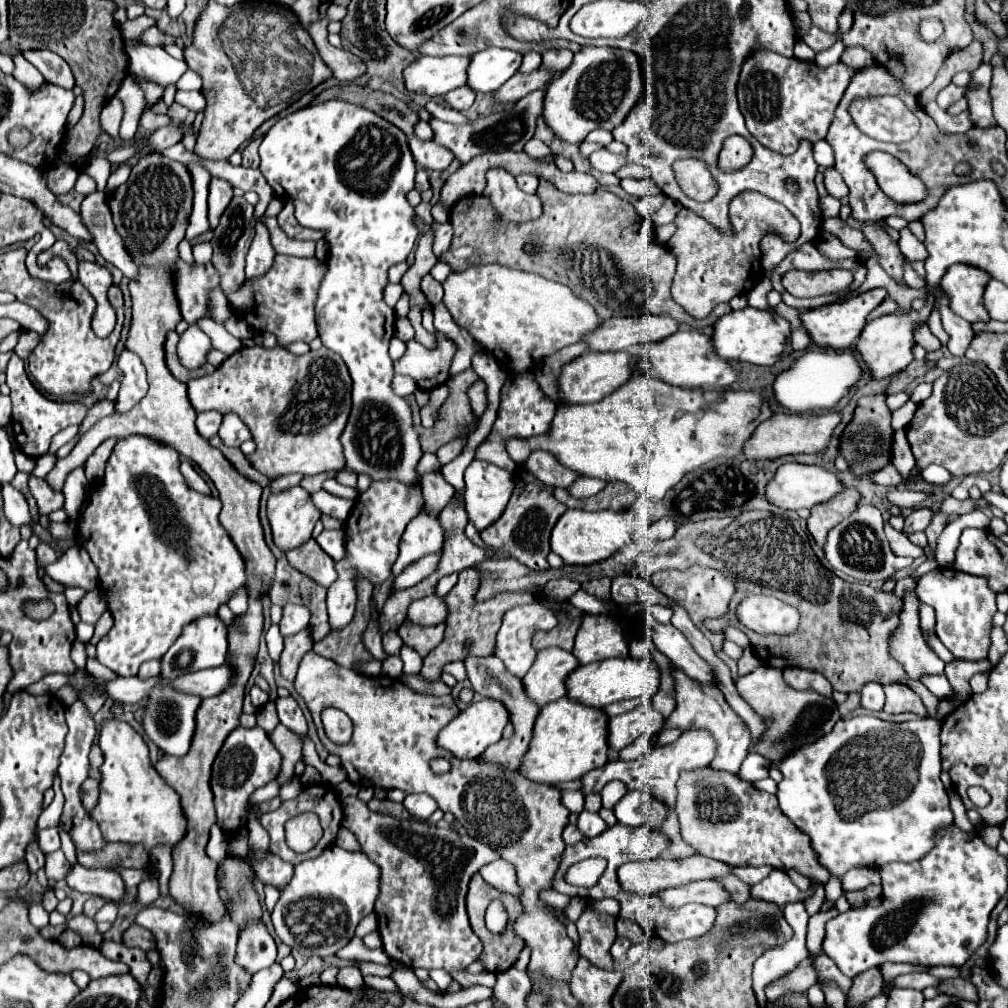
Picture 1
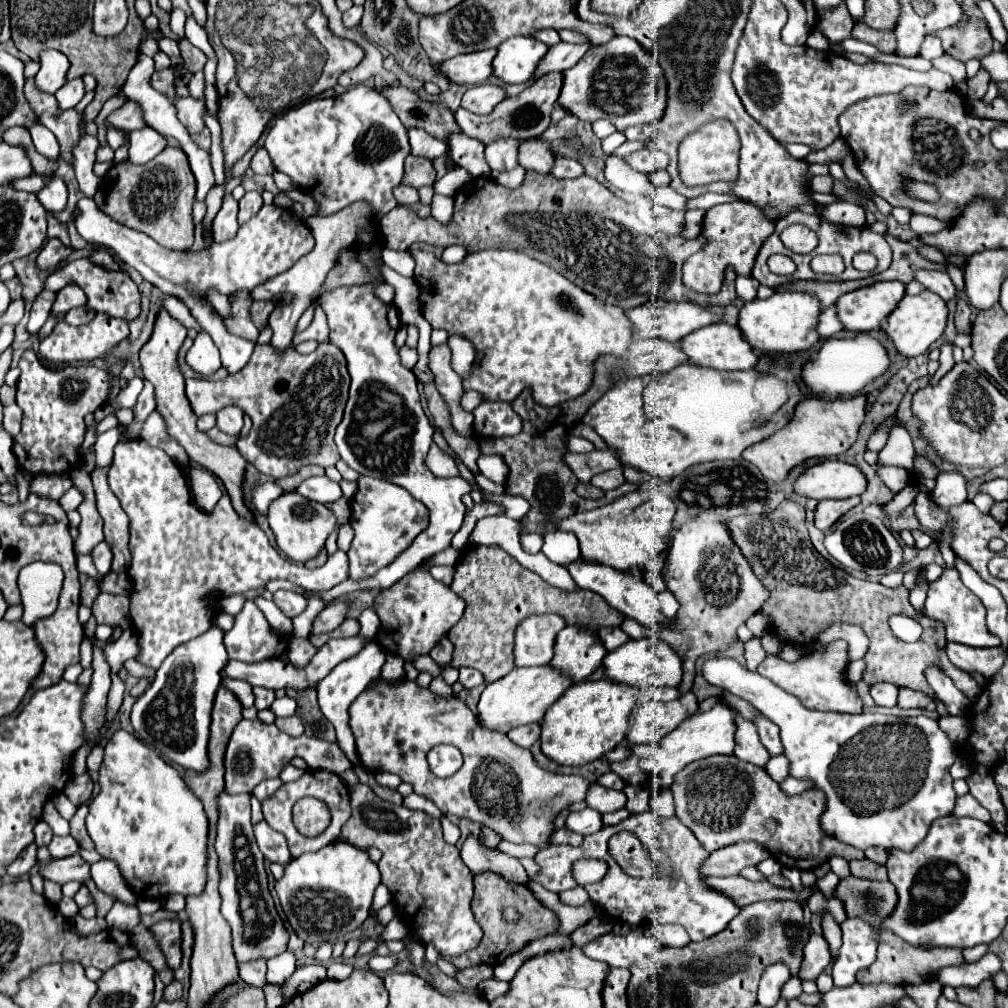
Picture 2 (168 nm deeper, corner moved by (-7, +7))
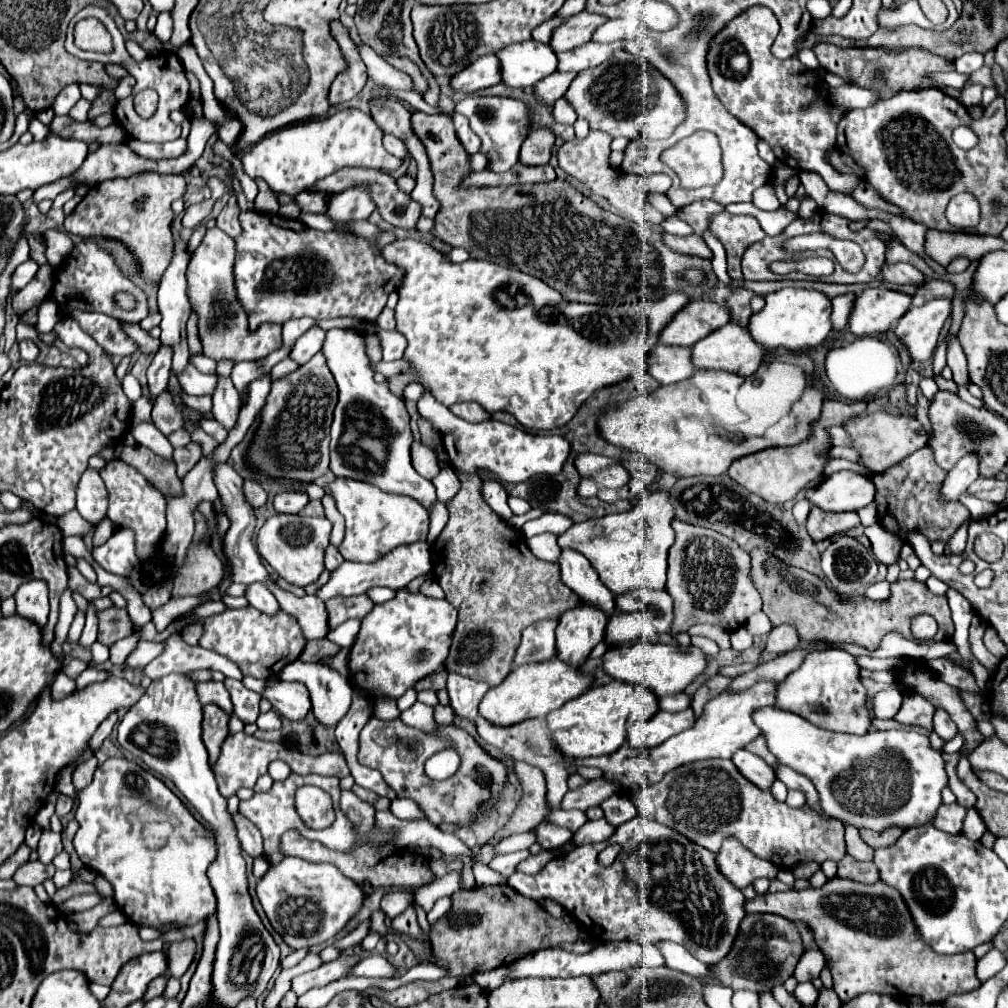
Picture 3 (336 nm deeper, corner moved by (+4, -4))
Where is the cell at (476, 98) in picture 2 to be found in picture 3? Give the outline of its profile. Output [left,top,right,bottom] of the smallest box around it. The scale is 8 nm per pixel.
[456,95,532,173]

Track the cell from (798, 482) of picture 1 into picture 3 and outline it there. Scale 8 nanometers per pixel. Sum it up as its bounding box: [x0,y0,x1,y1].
[806,471,876,511]

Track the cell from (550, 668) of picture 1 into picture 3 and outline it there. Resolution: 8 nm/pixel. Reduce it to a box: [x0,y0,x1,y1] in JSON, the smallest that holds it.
[556,601,606,667]

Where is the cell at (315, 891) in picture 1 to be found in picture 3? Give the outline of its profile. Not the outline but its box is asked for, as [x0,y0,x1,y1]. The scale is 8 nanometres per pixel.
[256,857,364,949]

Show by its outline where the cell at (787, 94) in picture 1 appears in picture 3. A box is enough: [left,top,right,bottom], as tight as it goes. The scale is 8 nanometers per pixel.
[706,7,860,191]

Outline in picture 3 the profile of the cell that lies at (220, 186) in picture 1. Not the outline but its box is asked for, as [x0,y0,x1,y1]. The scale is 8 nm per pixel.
[186,227,282,363]

